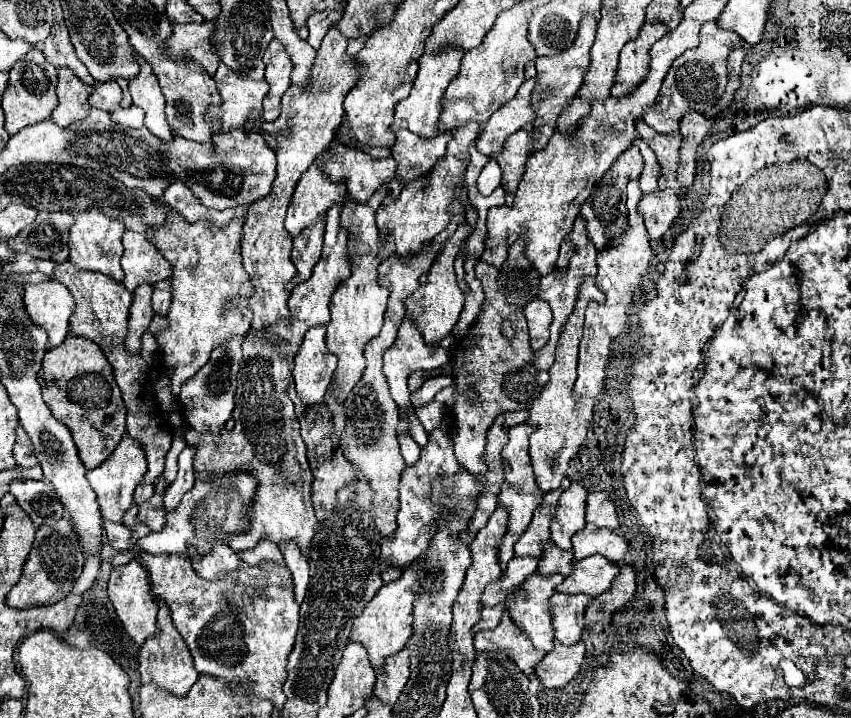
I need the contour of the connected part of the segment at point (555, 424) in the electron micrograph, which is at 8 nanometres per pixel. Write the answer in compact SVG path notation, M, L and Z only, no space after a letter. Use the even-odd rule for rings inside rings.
M585 278L581 282L581 294L577 296L577 306L573 308L573 314L569 316L569 322L565 322L565 328L561 328L561 338L557 344L557 354L555 362L549 368L549 382L545 384L545 390L535 398L529 414L529 422L535 424L535 432L531 434L531 460L533 460L533 470L537 476L537 484L543 490L557 488L559 480L567 476L569 462L575 458L577 450L585 442L585 434L589 428L589 418L593 416L593 402L589 398L583 398L577 402L573 398L573 384L577 378L577 350L579 342L583 336L583 318L585 318L585 308L591 300L597 300L597 296L603 296L603 292L597 288L595 278Z

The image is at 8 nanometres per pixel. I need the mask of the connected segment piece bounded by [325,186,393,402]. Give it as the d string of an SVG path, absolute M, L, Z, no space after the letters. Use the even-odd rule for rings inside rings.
M381 186L381 190L377 190L377 194L369 198L369 202L357 202L349 198L341 210L341 228L345 228L349 234L347 254L351 260L351 276L343 280L331 296L329 302L331 322L327 324L327 334L325 334L327 348L339 358L339 366L335 370L335 394L339 402L343 402L347 394L353 390L353 386L361 380L365 370L363 348L371 338L379 334L383 326L383 314L387 308L389 290L377 284L377 264L383 262L387 256L391 256L393 246L389 246L389 242L381 246L381 230L377 230L375 212L385 196L387 196L385 186Z

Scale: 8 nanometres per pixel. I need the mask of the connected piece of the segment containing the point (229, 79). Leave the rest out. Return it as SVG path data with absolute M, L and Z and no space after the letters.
M225 64L217 68L213 80L217 82L217 90L221 94L221 106L213 106L213 110L209 110L209 118L221 118L223 130L243 128L253 108L261 112L261 102L269 88L265 80L255 82L239 78Z

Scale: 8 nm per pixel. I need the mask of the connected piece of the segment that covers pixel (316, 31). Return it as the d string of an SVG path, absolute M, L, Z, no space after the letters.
M321 10L321 12L315 12L309 20L307 20L307 28L309 28L309 38L307 42L315 48L321 46L321 40L325 38L325 34L329 32L329 26L333 26L333 22L339 22L339 18L343 16L343 10Z

